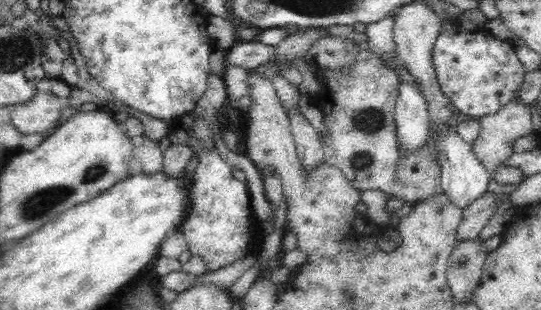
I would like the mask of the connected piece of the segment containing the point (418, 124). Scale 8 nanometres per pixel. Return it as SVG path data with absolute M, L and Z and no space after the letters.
M399 80L394 120L395 138L401 156L414 153L414 150L425 146L429 128L427 102L414 84Z

